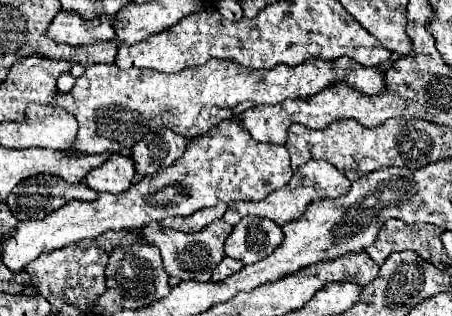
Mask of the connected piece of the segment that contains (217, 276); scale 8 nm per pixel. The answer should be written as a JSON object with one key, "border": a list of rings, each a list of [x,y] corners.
{"border":[[[226,256],[226,258],[216,266],[216,270],[212,272],[210,280],[212,280],[212,282],[222,282],[222,280],[226,280],[228,276],[232,276],[234,272],[238,272],[242,266],[244,266],[244,264],[240,264],[240,260],[234,260],[234,258],[228,258],[228,256]]]}

